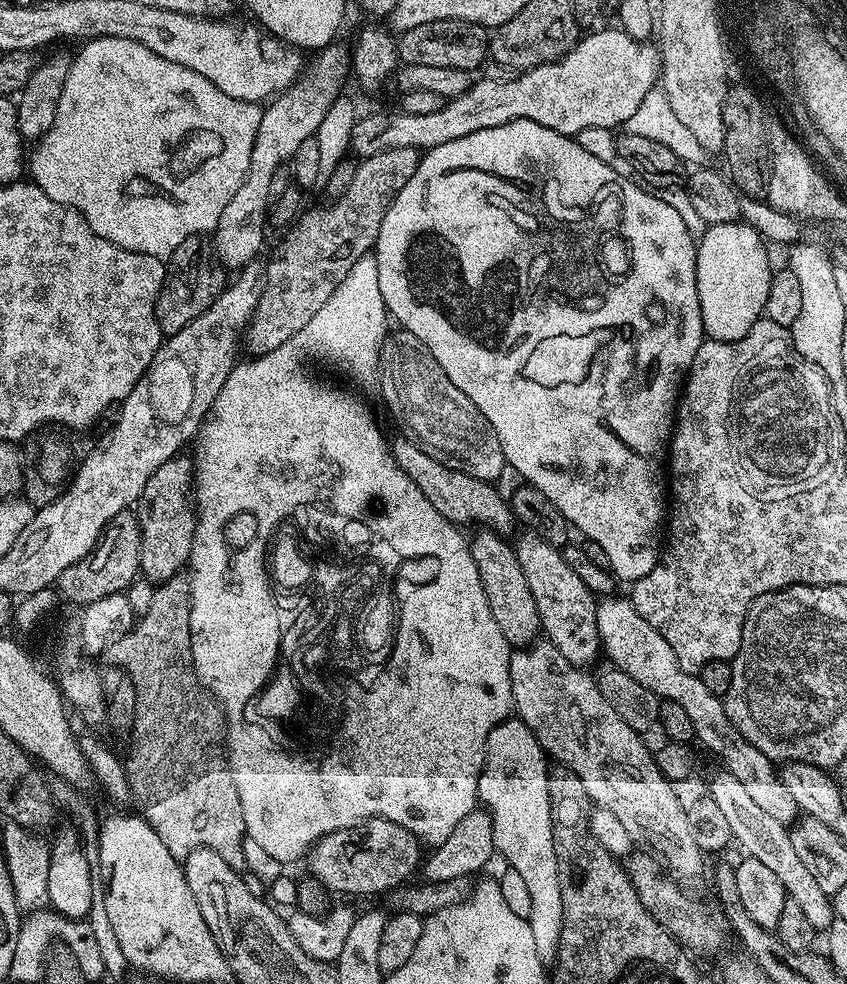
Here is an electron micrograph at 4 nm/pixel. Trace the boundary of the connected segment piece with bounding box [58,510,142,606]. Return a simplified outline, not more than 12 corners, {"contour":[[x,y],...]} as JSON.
{"contour":[[135,511],[104,527],[92,555],[62,570],[59,595],[83,606],[141,575]]}

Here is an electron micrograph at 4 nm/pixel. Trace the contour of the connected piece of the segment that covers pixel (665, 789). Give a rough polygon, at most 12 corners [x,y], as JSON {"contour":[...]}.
{"contour":[[515,649],[515,715],[677,881],[706,856],[677,785],[599,683]]}

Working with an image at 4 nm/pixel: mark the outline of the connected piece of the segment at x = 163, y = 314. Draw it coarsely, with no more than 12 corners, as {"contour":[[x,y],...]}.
{"contour":[[191,236],[166,264],[156,299],[165,337],[225,287],[211,239]]}

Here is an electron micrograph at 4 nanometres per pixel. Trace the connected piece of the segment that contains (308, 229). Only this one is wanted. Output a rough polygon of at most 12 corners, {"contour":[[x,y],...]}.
{"contour":[[421,153],[359,161],[301,213],[246,329],[253,357],[298,334],[376,247]]}

